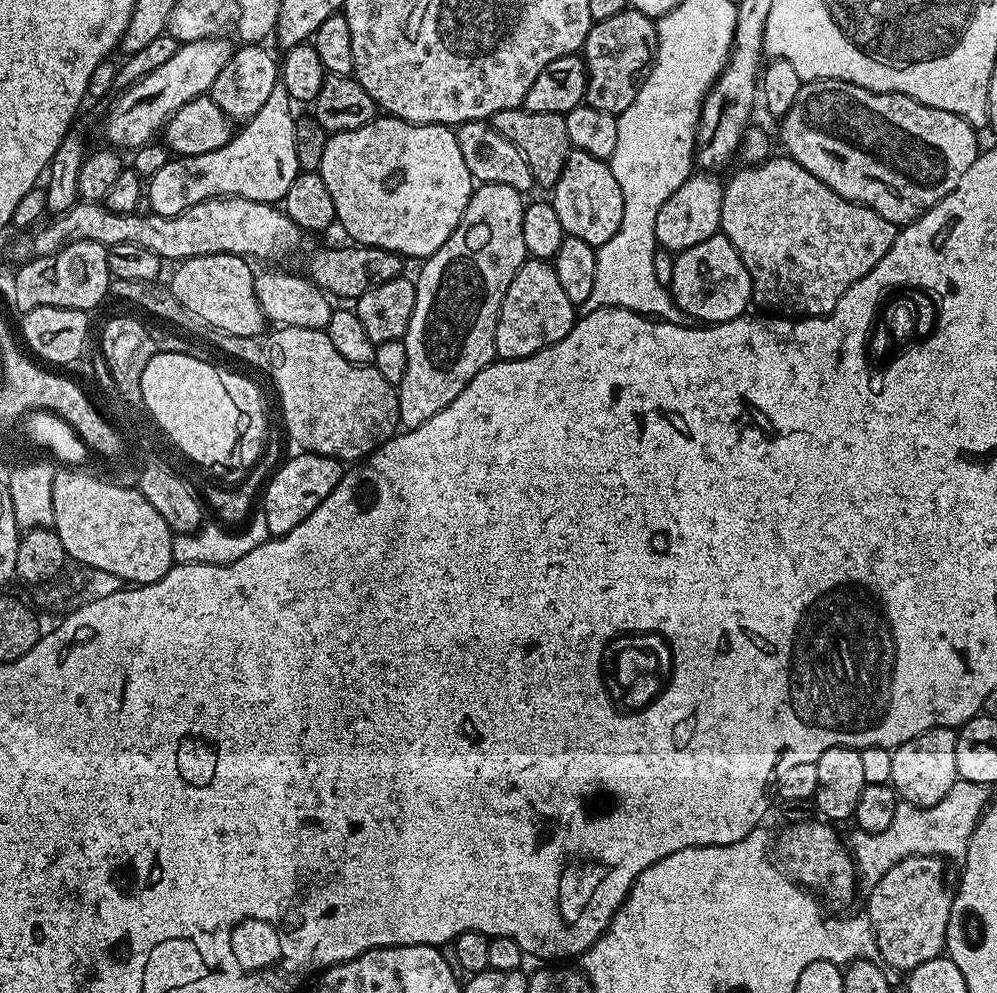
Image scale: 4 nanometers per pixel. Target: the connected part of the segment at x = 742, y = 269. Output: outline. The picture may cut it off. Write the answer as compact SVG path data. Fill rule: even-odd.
M723 234L706 238L706 242L698 242L698 246L690 246L675 257L670 291L676 305L689 318L708 326L741 319L752 304L750 274L738 250Z

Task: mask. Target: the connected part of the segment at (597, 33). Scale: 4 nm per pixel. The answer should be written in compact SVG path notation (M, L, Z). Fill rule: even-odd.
M627 7L614 18L597 20L582 49L584 65L588 71L585 101L594 110L606 110L606 114L617 117L638 98L642 82L657 63L656 24L653 17L639 12L637 8Z

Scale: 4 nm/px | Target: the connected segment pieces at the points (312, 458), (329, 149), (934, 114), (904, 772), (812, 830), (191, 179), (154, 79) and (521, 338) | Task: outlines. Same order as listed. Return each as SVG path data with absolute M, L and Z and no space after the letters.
M303 450L297 451L295 454L297 456L290 457L281 468L279 465L273 471L262 492L262 500L264 496L262 514L266 518L268 535L272 538L290 534L290 530L294 530L294 526L298 526L303 520L310 518L310 514L314 514L314 510L318 510L318 506L322 506L325 498L336 489L346 471L345 465L341 461L329 456Z
M387 114L372 120L366 126L349 132L333 132L326 142L326 150L322 154L322 166L319 171L322 182L326 182L326 190L330 190L330 198L334 198L334 210L339 227L344 227L356 244L374 246L382 250L390 250L405 258L433 256L441 246L454 234L466 206L470 202L474 191L474 181L470 170L466 170L466 161L462 158L462 150L458 150L458 138L455 131L447 124L408 124Z
M809 80L801 83L798 98L794 98L794 106L790 106L790 110L779 121L779 124L780 140L784 143L784 148L788 151L785 153L791 160L798 162L806 170L810 170L810 174L814 174L814 178L826 182L826 186L830 186L830 190L842 194L842 198L852 200L856 204L865 204L867 208L874 209L878 214L882 214L882 218L886 218L897 226L912 223L922 214L926 214L939 200L946 198L946 194L950 194L956 189L962 174L966 174L966 170L970 170L970 166L976 161L978 155L977 129L967 124L961 116L955 116L946 110L931 108L914 98L903 96L897 92L871 92L862 86L854 86L850 82L841 80Z
M931 728L905 744L892 749L890 783L903 803L917 804L925 808L934 806L950 794L957 782L958 761L954 758L956 732L951 728Z
M816 818L801 824L788 824L780 836L780 841L774 844L774 856L779 867L797 884L821 897L848 900L855 894L856 884L858 885L856 862L849 845L845 841L843 844L839 834L832 828L835 827L831 823L821 822Z
M277 82L274 90L270 90L270 98L262 105L262 110L254 114L243 125L244 128L235 133L232 141L218 150L210 150L210 154L198 154L197 156L176 156L169 158L166 166L158 170L158 174L147 177L146 180L146 204L151 211L160 216L173 216L182 214L190 206L198 206L198 202L206 202L215 196L241 196L250 198L254 202L266 202L279 205L283 201L286 190L300 175L298 166L298 154L294 154L294 102L288 96L286 86Z
M228 38L199 40L181 44L174 58L162 62L150 74L119 93L120 97L112 104L108 117L104 120L104 136L109 145L116 150L135 150L143 144L153 143L152 136L163 129L166 121L186 102L211 93L214 78L222 74L222 66L230 62L234 44Z
M529 258L514 274L514 282L502 298L502 310L496 323L496 354L502 360L521 360L533 356L549 344L566 338L578 319L577 309L566 298L558 274L546 260Z

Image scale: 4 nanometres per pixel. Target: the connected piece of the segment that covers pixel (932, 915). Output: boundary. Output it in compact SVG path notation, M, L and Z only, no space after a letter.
M911 856L886 870L884 877L871 885L869 892L872 893L868 896L866 915L874 938L878 942L881 961L889 969L901 968L901 973L907 974L913 968L922 966L922 962L930 962L945 951L946 926L954 895L954 880L953 877L952 880L948 877L947 867L949 868L949 865L939 856Z

